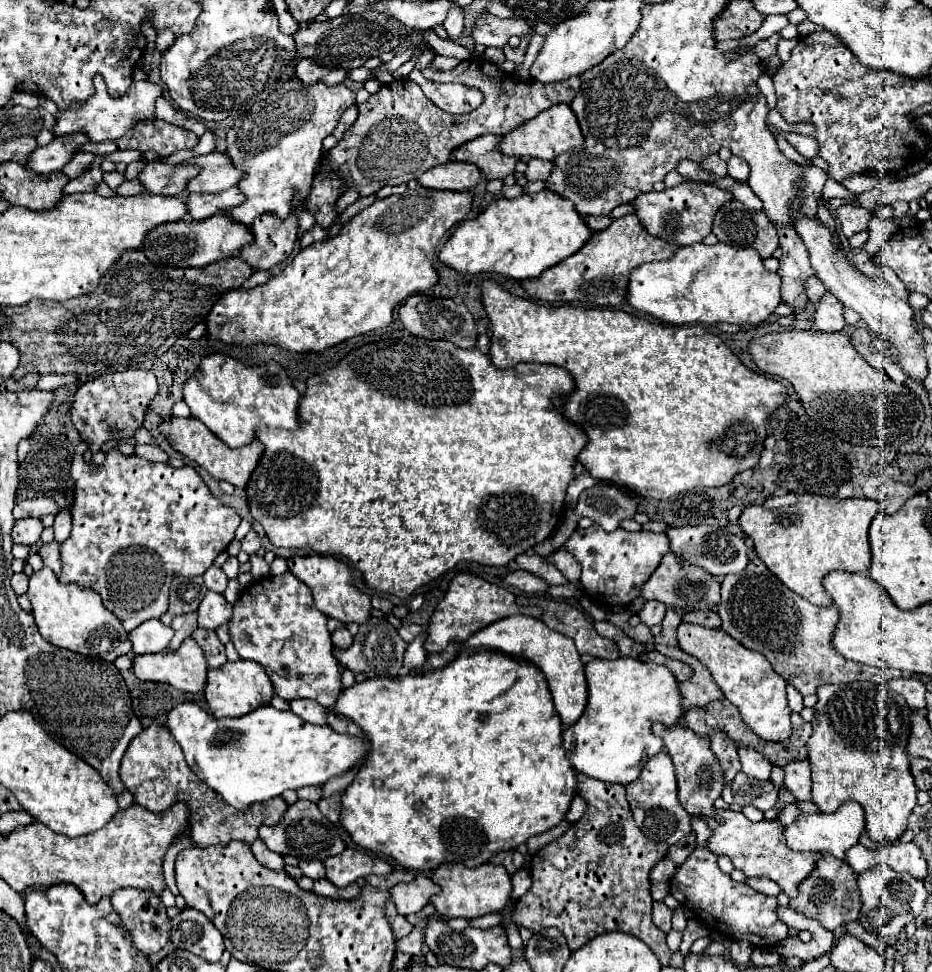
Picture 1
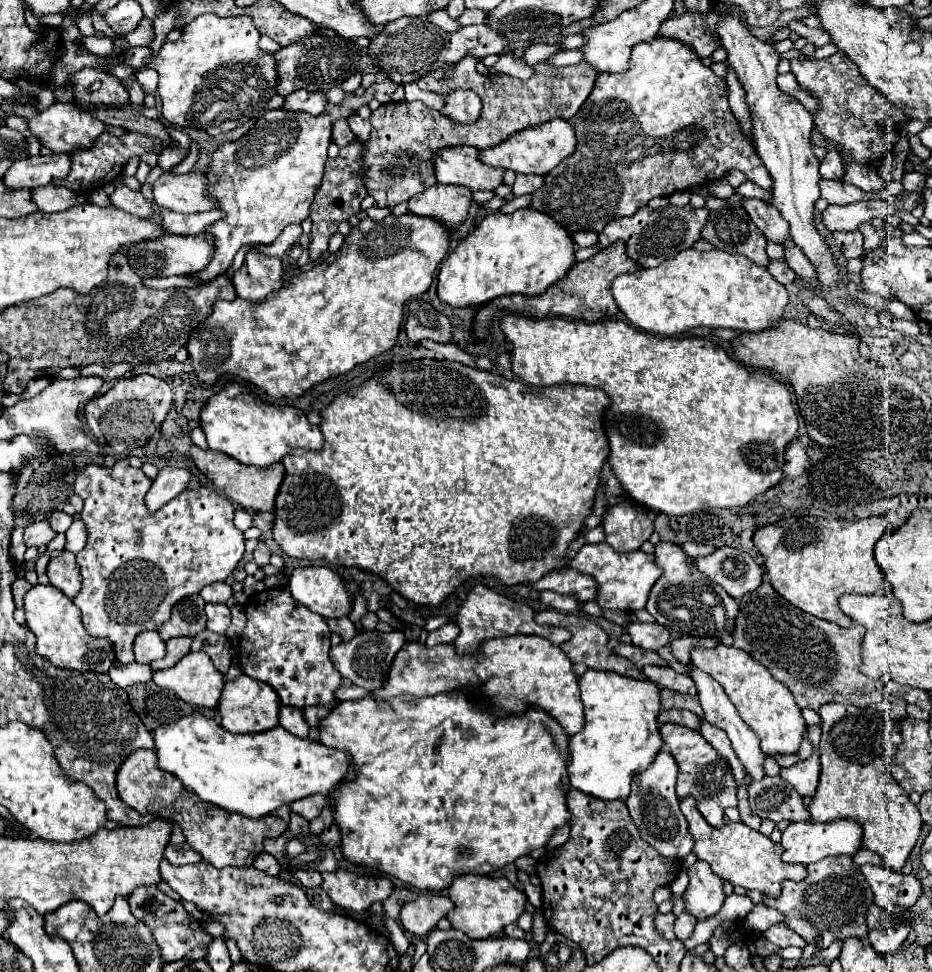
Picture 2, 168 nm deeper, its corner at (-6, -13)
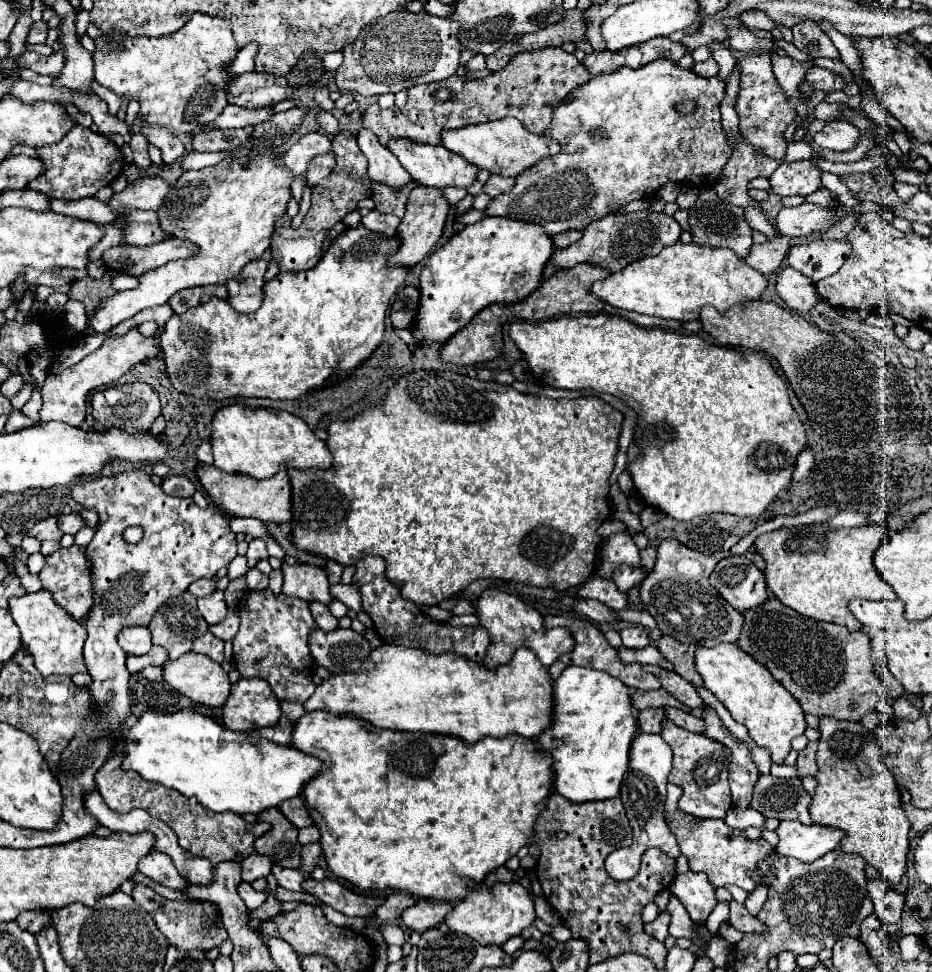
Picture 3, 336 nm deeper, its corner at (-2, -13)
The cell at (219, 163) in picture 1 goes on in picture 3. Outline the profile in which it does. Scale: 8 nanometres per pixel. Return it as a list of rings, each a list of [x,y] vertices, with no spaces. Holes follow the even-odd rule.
[[[145,177],[115,193],[109,201],[113,209],[153,209],[157,211],[167,197],[171,185],[161,177]]]

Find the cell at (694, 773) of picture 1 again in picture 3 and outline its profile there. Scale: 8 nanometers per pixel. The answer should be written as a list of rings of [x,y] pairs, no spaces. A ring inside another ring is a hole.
[[[669,719],[661,723],[661,729],[663,729],[661,737],[673,749],[673,769],[669,773],[669,783],[675,783],[683,789],[683,797],[679,799],[679,809],[699,819],[723,819],[727,809],[731,807],[731,791],[727,783],[729,749],[705,735],[691,733],[671,723]]]

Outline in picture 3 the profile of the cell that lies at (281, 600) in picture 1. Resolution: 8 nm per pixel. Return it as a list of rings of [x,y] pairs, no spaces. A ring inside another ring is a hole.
[[[271,589],[249,591],[239,601],[239,615],[241,627],[233,637],[233,661],[241,677],[263,677],[279,701],[305,703],[315,691],[311,673],[315,659],[309,651],[309,637],[317,627],[309,603],[281,593],[275,595]]]

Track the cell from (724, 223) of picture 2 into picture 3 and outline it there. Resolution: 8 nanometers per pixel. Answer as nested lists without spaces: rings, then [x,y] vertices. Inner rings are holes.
[[[703,189],[695,205],[689,209],[689,231],[695,243],[707,247],[727,247],[733,249],[739,257],[745,257],[753,245],[753,229],[747,225],[743,209],[731,203],[723,203],[723,199],[717,197],[715,189]]]

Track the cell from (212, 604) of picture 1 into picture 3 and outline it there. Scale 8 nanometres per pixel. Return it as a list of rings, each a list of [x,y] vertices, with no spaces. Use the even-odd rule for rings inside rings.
[[[219,589],[209,597],[197,599],[197,605],[199,605],[199,611],[209,625],[221,623],[227,615],[227,605],[225,605],[225,599],[223,599],[223,591],[219,591]]]

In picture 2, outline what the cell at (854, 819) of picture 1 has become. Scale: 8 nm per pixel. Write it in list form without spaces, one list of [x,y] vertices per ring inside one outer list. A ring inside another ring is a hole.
[[[839,819],[839,821],[831,821],[831,823],[815,823],[815,821],[791,823],[783,831],[783,839],[781,839],[783,859],[787,863],[809,865],[809,863],[815,863],[829,855],[855,855],[861,849],[861,837],[863,837],[863,829],[859,827],[859,823],[855,823],[851,819],[849,821]]]

